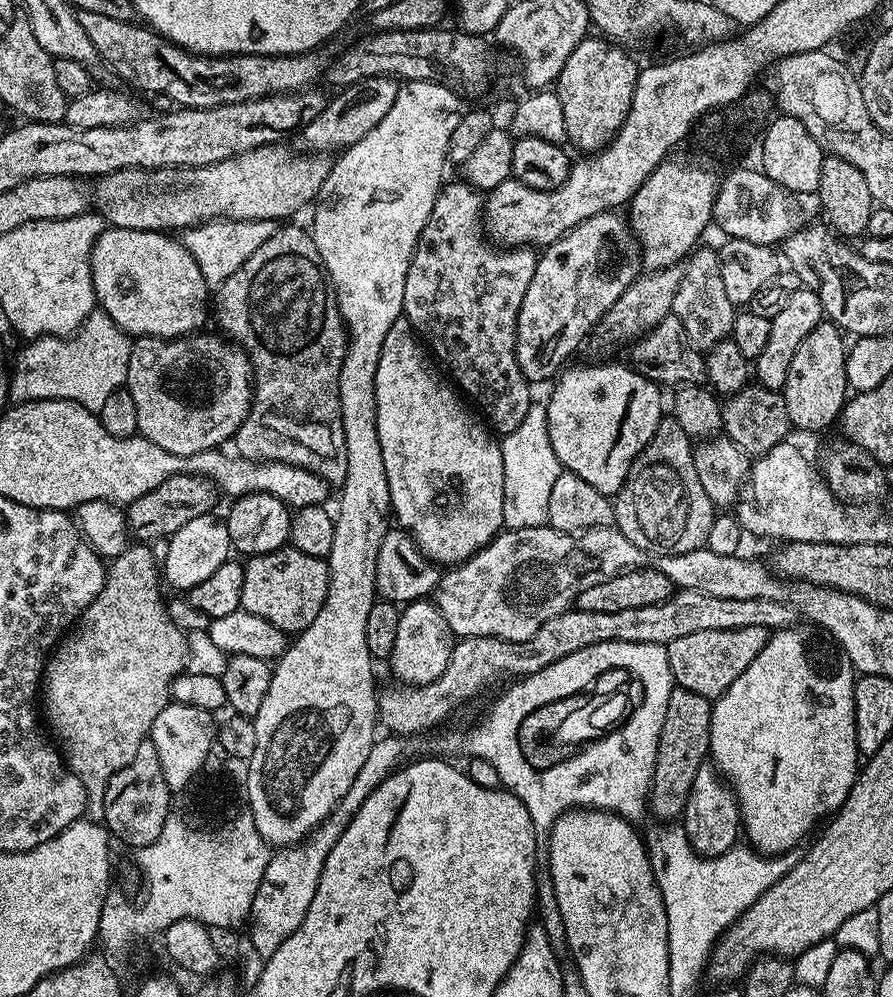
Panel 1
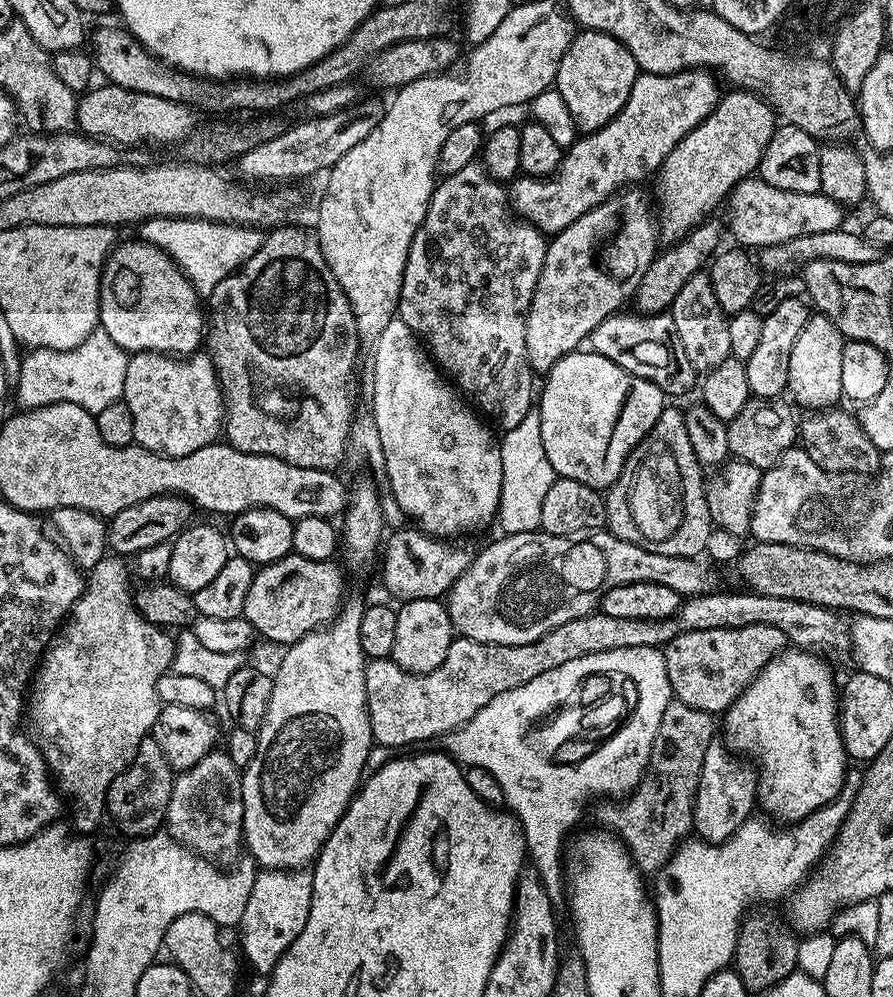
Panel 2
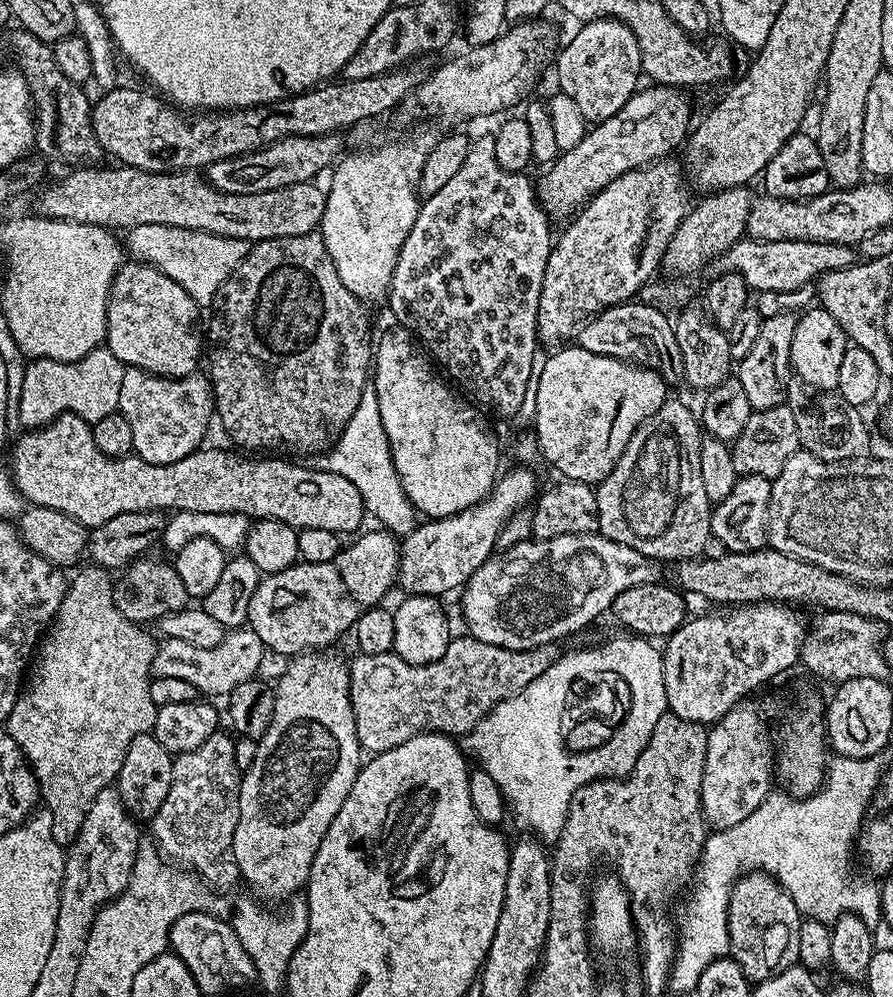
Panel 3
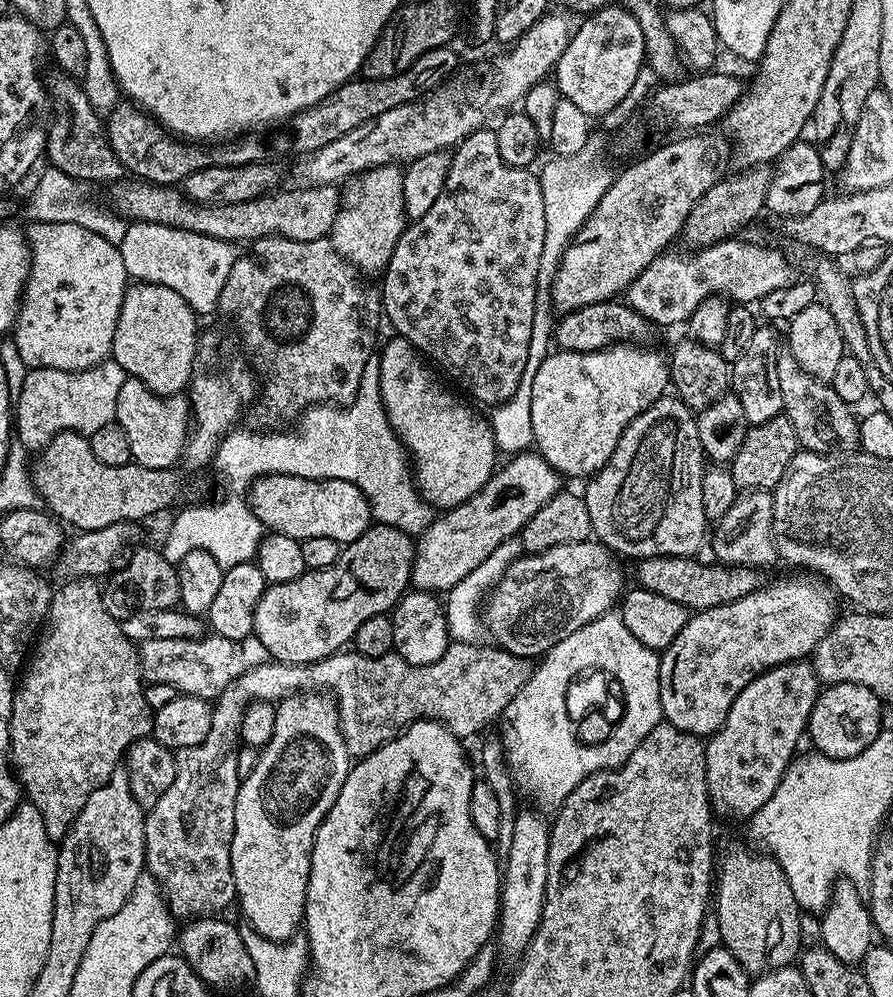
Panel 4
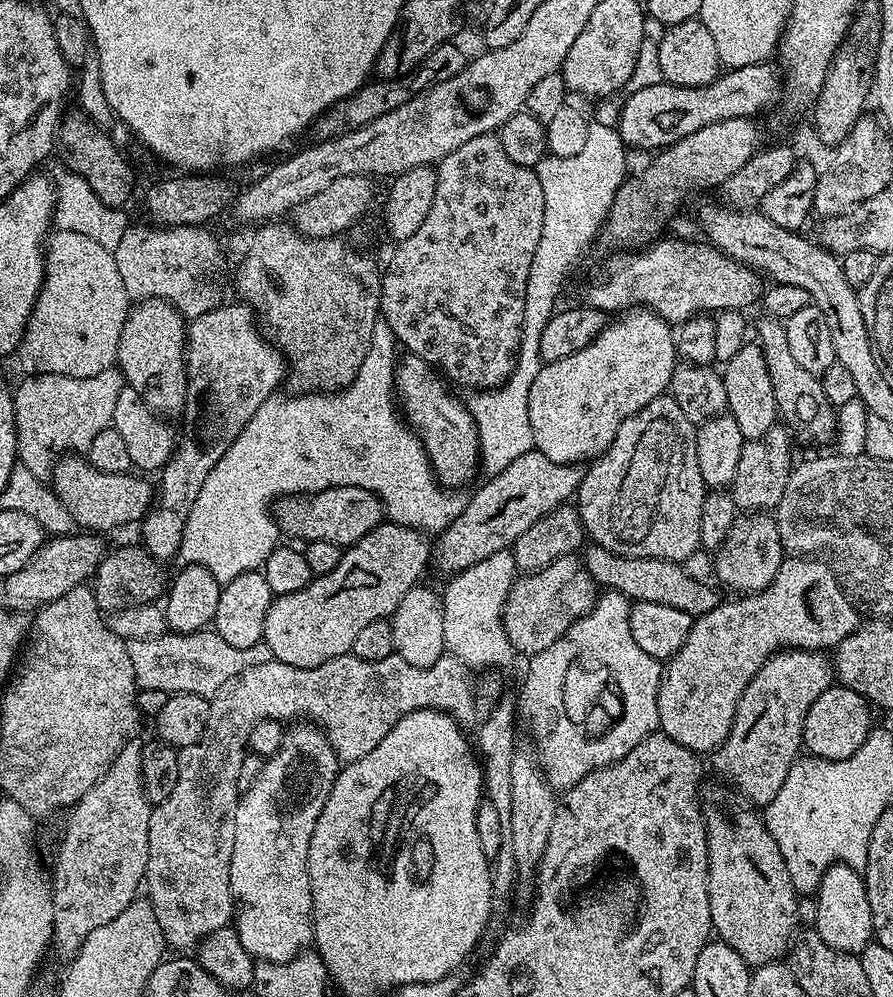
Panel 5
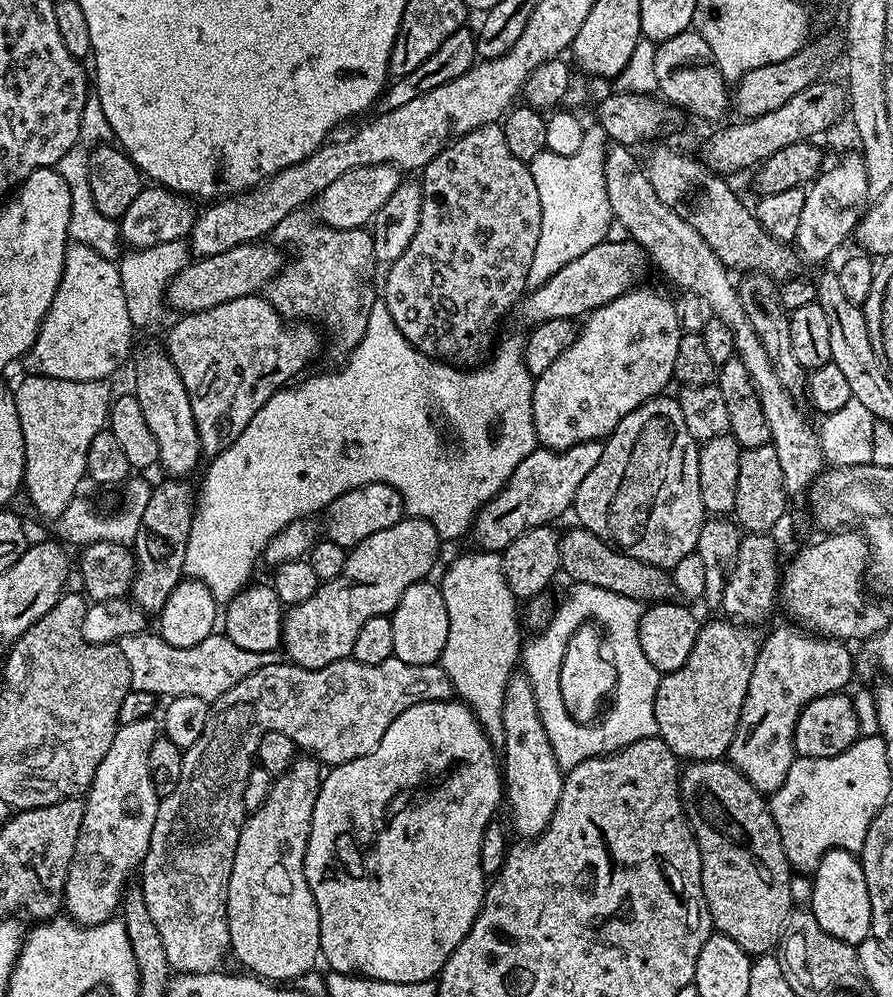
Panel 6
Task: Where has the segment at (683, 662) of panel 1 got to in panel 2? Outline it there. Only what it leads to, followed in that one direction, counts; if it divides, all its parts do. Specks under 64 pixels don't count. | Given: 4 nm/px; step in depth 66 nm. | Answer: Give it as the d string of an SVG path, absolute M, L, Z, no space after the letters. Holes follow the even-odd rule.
M769 624L678 634L663 649L673 697L686 706L694 706L694 710L723 714L744 693L751 680L785 648L782 630Z

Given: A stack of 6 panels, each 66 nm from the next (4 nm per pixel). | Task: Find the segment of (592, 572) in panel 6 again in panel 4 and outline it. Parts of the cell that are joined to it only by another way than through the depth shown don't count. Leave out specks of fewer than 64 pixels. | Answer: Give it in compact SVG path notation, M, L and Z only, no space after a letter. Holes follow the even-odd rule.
M649 556L641 559L636 568L635 583L639 587L650 590L654 594L662 594L662 598L670 598L670 602L678 602L683 608L689 610L703 610L713 608L719 604L729 604L746 594L750 594L754 589L761 587L761 573L750 568L734 568L731 564L700 564L695 558L687 556Z

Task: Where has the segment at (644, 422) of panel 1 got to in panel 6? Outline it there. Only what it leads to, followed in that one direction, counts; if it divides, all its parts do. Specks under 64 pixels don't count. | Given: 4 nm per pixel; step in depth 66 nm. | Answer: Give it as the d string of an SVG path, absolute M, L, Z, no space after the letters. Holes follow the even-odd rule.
M637 286L606 302L588 313L576 340L548 369L535 377L532 385L532 413L536 427L536 439L543 447L569 448L591 440L603 441L638 406L653 396L659 396L669 383L673 383L674 358L678 355L678 342L682 335L680 312L668 296L656 288Z

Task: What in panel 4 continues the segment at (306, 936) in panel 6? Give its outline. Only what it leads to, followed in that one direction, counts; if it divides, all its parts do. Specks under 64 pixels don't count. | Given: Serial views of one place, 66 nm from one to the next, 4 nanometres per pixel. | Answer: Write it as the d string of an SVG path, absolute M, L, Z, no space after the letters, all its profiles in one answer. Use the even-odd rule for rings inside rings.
M289 694L285 696L283 700L276 704L274 734L270 734L270 742L266 742L266 746L259 749L259 753L260 757L254 766L254 770L250 770L250 774L240 780L240 789L234 802L234 838L230 842L230 866L232 867L232 877L236 887L235 903L238 908L240 904L240 912L244 915L243 923L258 934L262 934L262 938L282 941L289 940L291 936L295 936L301 931L304 923L304 903L306 902L312 847L314 846L316 831L326 818L330 806L334 806L334 798L338 794L338 790L342 790L342 782L346 782L348 777L350 757L346 750L346 742L342 738L340 715L336 712L335 703L324 694Z

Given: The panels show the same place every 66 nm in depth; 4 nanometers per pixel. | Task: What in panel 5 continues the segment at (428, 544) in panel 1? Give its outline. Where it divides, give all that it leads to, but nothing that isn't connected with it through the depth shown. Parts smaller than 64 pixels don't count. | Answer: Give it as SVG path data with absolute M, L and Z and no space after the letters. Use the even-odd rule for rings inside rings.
M411 354L399 357L394 392L398 397L402 415L424 443L428 452L428 462L436 473L436 479L443 487L460 490L465 487L463 484L471 482L476 468L478 472L481 467L480 439L476 423L468 413L467 407L461 401L459 404L448 393L447 387L449 388L449 385L442 379L441 373L422 358Z

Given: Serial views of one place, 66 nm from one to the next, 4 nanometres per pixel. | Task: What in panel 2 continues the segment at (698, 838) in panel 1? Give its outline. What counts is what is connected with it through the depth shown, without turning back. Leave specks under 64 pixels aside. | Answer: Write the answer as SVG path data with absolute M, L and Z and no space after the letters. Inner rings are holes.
M713 742L706 750L706 758L702 758L702 774L694 798L692 826L695 835L713 846L729 840L753 815L752 807L757 807L757 783L757 769L747 759L733 752L727 744Z

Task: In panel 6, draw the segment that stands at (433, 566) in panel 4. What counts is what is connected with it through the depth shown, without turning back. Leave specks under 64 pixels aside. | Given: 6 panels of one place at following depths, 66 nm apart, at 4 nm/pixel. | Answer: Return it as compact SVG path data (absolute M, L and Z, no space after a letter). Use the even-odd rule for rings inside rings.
M599 440L582 442L578 446L570 446L559 450L537 446L529 456L522 458L522 462L518 462L514 474L504 483L500 493L492 500L488 500L484 507L480 509L480 513L473 520L470 529L470 537L472 536L473 542L476 543L473 545L485 552L503 553L504 548L510 546L510 542L514 542L514 538L518 538L518 534L522 534L534 526L556 522L556 519L567 508L569 511L575 505L578 486L582 486L586 474L590 474L590 470L594 470L594 466L598 466L598 458L602 458L603 449L604 445Z

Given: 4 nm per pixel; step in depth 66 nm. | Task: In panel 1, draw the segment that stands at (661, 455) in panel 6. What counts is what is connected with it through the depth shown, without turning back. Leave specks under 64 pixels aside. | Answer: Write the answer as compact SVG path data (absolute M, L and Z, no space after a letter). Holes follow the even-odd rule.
M673 418L661 419L658 430L654 430L654 438L640 452L640 456L632 463L628 481L614 497L614 524L634 546L646 553L656 556L673 556L686 554L690 550L705 547L714 517L714 505L706 498L706 490L702 490L702 482L698 482L698 470L694 470L692 449L694 440L682 430L682 426Z

